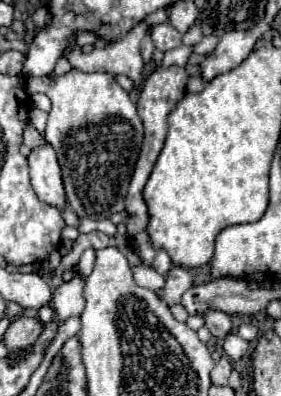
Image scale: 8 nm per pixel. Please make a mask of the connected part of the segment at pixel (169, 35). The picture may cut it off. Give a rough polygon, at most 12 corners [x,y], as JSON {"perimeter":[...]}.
{"perimeter":[[171,24],[153,26],[151,38],[161,52],[181,46]]}

